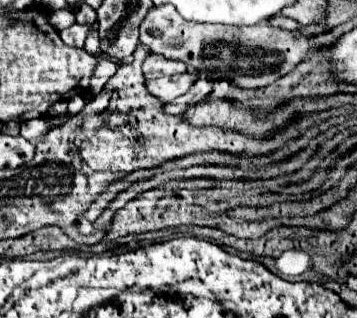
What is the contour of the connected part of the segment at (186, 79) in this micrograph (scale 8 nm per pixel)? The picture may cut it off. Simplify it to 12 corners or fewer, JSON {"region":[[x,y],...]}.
{"region":[[189,73],[145,81],[149,95],[173,101],[193,85]]}

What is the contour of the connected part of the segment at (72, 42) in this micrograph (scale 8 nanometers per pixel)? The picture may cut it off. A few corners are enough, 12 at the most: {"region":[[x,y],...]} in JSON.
{"region":[[71,25],[59,31],[69,47],[83,47],[87,25]]}

